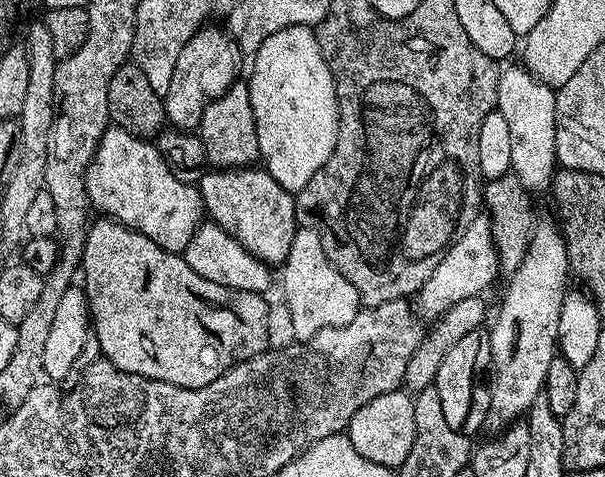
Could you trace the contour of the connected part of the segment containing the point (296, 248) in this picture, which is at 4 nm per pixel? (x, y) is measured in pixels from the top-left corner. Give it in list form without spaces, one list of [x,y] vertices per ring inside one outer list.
[[[298,227],[280,272],[281,284],[285,287],[283,302],[287,310],[291,310],[298,341],[310,340],[328,328],[347,326],[347,322],[351,322],[363,307],[355,286],[351,286],[351,282],[339,274],[331,258],[327,258],[327,250],[323,250],[323,242],[319,242],[319,234],[315,234],[315,230]]]

